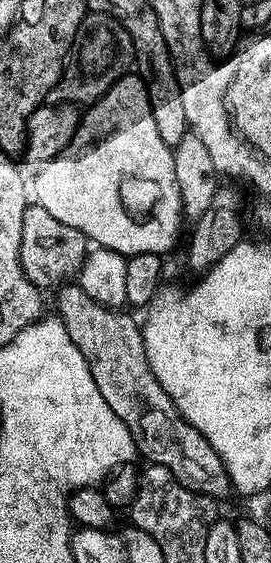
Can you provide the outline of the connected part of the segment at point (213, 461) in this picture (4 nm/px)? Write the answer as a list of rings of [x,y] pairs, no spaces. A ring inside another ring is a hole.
[[[71,282],[57,289],[56,296],[58,296],[57,319],[61,320],[62,325],[68,330],[68,338],[76,342],[80,354],[84,354],[88,362],[88,370],[92,370],[92,382],[96,382],[96,390],[104,394],[104,402],[112,406],[112,414],[116,414],[116,418],[120,418],[128,426],[134,438],[137,455],[143,456],[143,461],[164,466],[181,484],[186,485],[193,492],[199,492],[201,496],[222,498],[222,496],[231,495],[230,475],[226,473],[220,454],[212,450],[208,438],[204,438],[204,434],[200,434],[196,426],[189,424],[179,414],[177,406],[164,390],[164,386],[160,386],[156,374],[152,374],[144,350],[144,338],[139,321],[134,321],[129,316],[131,315],[129,311],[108,308],[105,304],[88,298],[88,294],[84,294],[84,290],[77,282]]]

